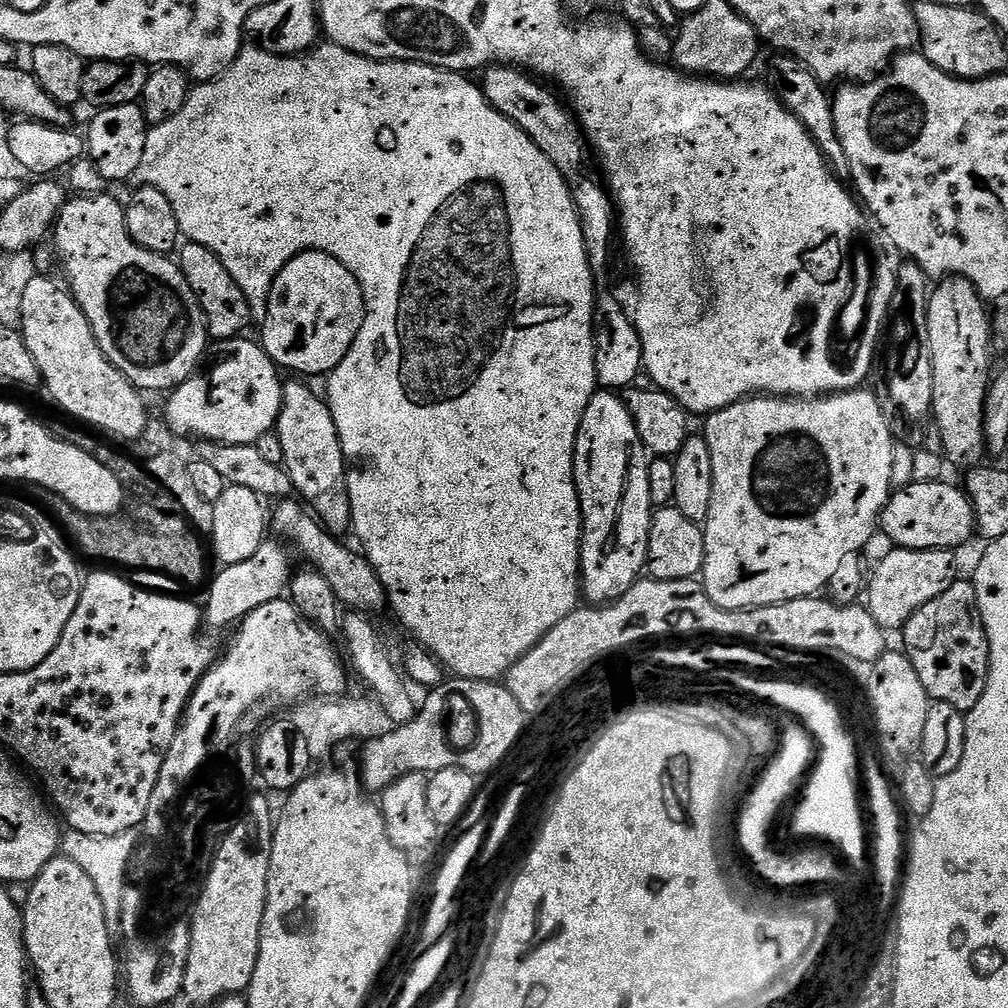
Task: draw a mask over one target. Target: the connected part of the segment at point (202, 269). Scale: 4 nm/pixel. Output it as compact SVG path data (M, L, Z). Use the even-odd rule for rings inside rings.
M191 242L185 243L179 249L178 263L186 282L190 282L194 294L200 300L209 337L213 341L237 339L243 333L240 331L248 324L250 309L242 290L238 290L238 282L230 278L226 266L222 266L220 259L210 250L206 250L206 246Z

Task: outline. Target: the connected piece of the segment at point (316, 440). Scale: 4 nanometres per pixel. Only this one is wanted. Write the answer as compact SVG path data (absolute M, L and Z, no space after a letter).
M285 383L280 417L276 419L274 431L281 440L284 455L282 467L292 480L295 495L311 509L327 532L341 534L340 532L349 531L352 528L352 511L348 493L348 470L344 463L338 430L334 426L332 411L328 409L327 403L321 397L319 400L304 384Z

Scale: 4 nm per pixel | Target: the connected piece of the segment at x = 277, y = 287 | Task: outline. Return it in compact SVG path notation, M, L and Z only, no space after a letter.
M297 251L296 257L286 262L274 278L262 319L262 347L270 359L281 369L323 377L346 358L354 338L362 330L364 291L358 278L338 258L325 252Z

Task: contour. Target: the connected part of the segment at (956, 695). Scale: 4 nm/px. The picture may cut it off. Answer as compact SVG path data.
M958 578L946 594L926 602L904 625L902 635L903 651L922 678L929 701L946 702L965 714L978 706L988 685L988 639L976 611L976 587L971 579Z

